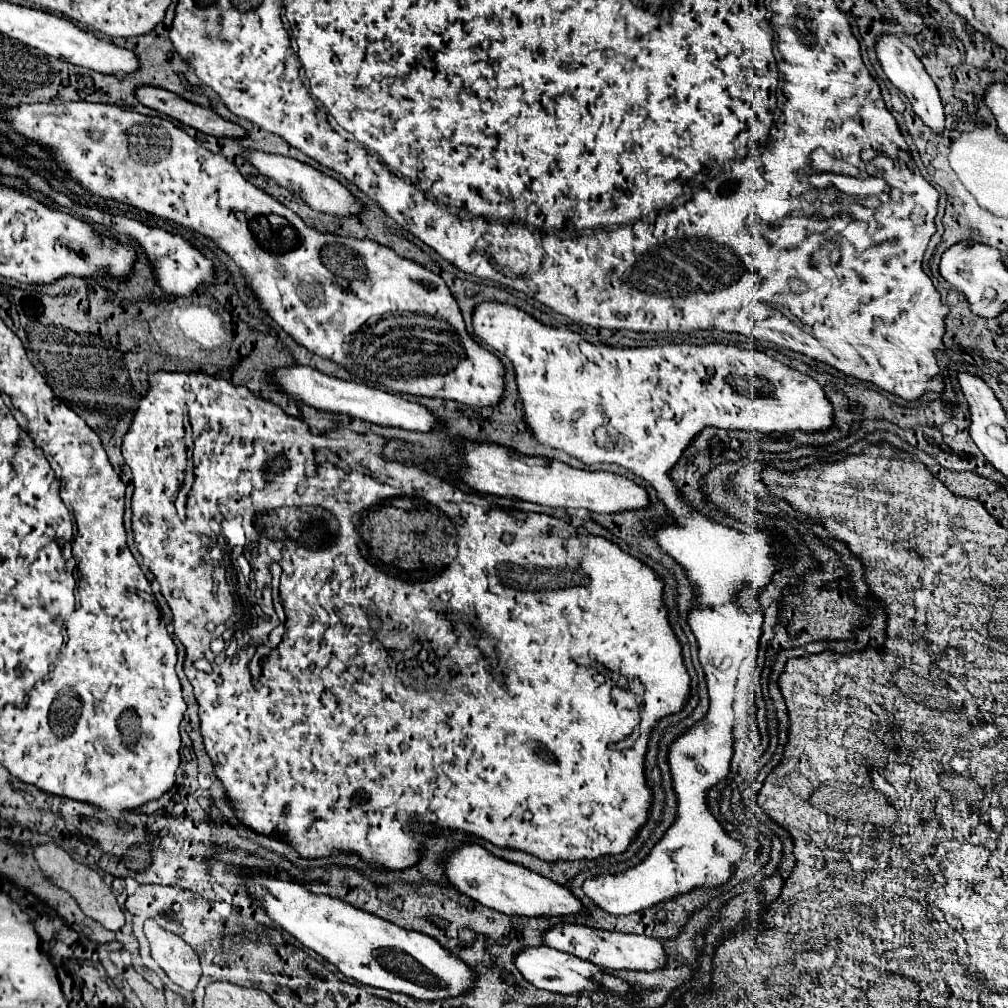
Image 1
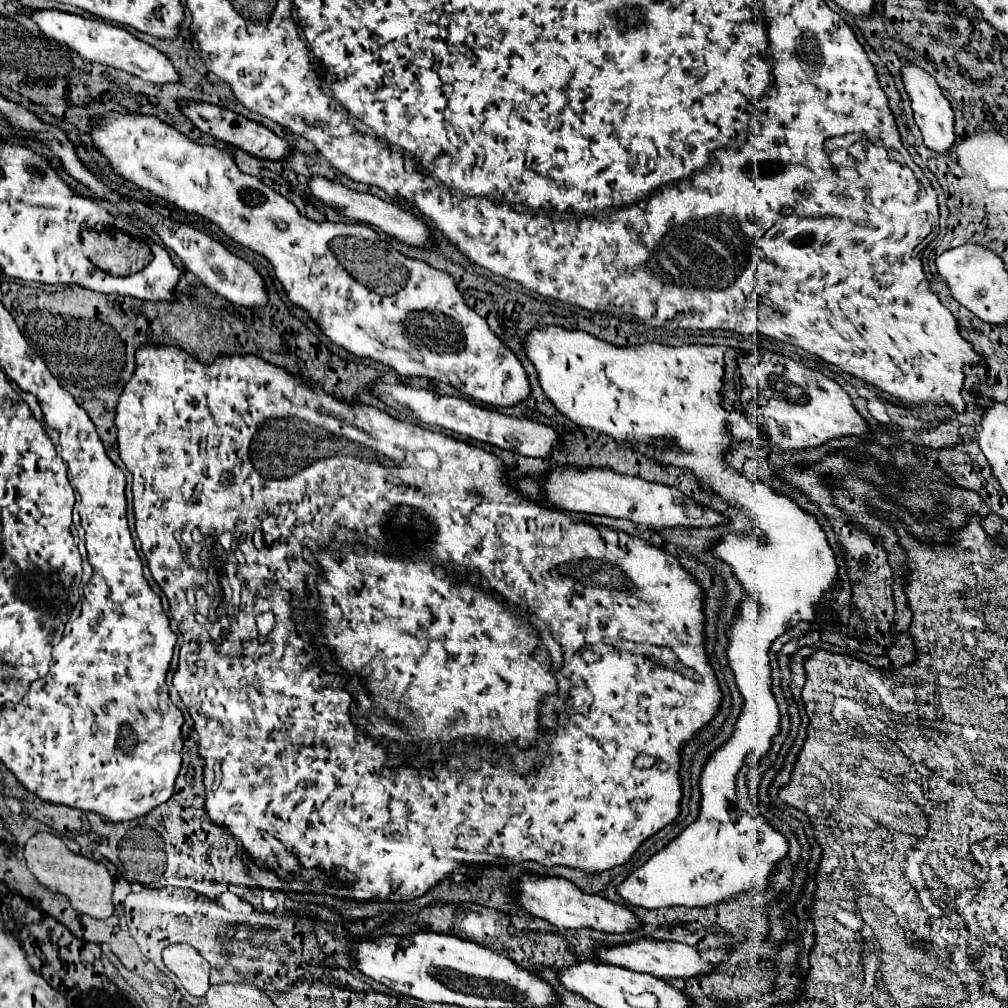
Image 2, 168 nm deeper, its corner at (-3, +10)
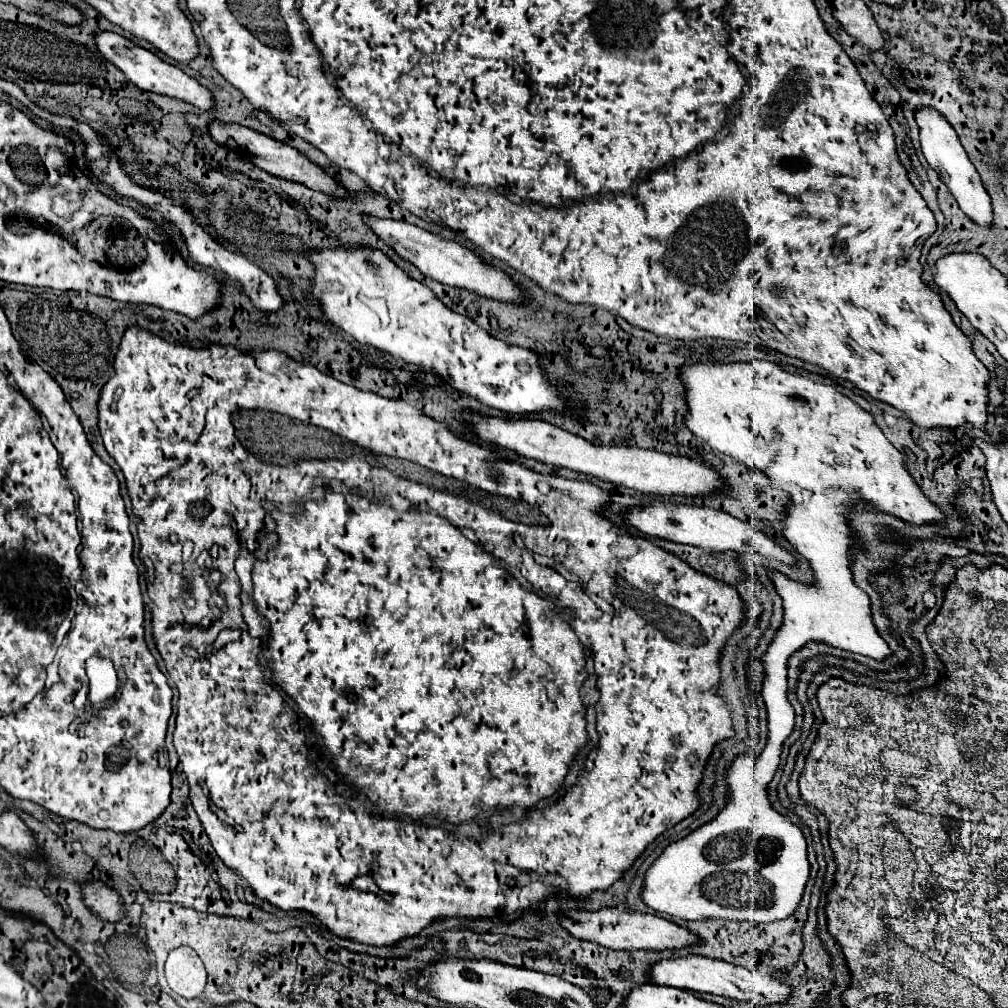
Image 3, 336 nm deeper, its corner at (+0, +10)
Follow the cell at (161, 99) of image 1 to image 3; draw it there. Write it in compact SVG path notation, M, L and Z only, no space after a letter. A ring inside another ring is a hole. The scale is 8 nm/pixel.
M211 120L207 130L209 130L211 138L221 146L225 146L229 138L233 138L237 148L239 148L239 152L245 154L255 166L259 166L261 170L265 170L269 174L301 182L301 184L305 184L305 186L309 186L313 190L319 190L319 192L325 192L325 194L331 194L331 196L345 196L345 190L329 174L325 174L317 164L313 164L299 150L287 146L285 142L273 140L273 138L269 138L269 136L261 134L261 132L255 132L255 130L247 128L247 126L241 126L241 124L229 124L229 122L219 122L219 120Z

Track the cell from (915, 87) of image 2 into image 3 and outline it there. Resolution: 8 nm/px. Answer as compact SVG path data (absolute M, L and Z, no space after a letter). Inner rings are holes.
M917 108L915 112L915 122L919 126L921 132L921 150L925 160L929 162L929 166L941 176L941 180L949 186L949 190L953 192L953 196L957 198L961 210L977 224L981 226L989 226L993 222L993 212L991 212L991 198L985 192L981 178L975 170L975 166L971 164L971 160L967 158L967 152L963 150L963 146L959 144L957 132L955 128L947 122L947 118L943 114L939 114L935 108Z

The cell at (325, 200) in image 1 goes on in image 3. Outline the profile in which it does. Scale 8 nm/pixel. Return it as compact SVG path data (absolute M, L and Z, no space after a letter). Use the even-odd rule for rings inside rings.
M363 214L365 224L369 224L369 228L387 244L391 246L403 260L415 264L425 276L431 276L443 284L449 286L457 286L457 288L467 288L473 290L481 296L493 298L493 300L503 300L503 302L515 302L521 304L525 302L523 292L513 284L513 280L497 266L487 266L481 262L479 256L475 256L469 248L451 242L451 240L443 240L441 236L423 230L419 226L407 224L403 220L389 220L389 218L377 218L371 214Z

